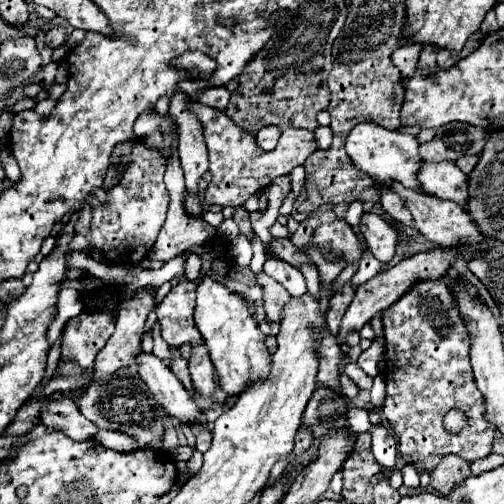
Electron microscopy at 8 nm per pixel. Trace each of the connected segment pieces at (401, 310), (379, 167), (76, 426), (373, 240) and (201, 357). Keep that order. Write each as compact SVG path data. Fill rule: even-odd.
M443 276L441 280L423 280L415 284L409 294L401 296L397 304L383 312L383 332L385 332L385 384L387 394L383 402L383 418L393 428L399 438L399 454L405 462L413 464L417 472L431 472L439 460L447 454L457 454L465 462L475 462L479 458L489 456L493 440L497 432L493 432L491 424L485 424L485 400L481 400L481 392L477 392L477 384L473 384L473 372L469 364L469 336L465 334L465 324L459 318L457 302L451 296L451 280ZM457 408L465 412L467 426L461 432L449 432L443 426L445 414Z
M357 124L357 128L353 128L353 132L349 132L347 136L347 154L353 160L353 166L359 172L367 174L379 186L391 188L393 182L399 182L405 188L421 190L421 184L417 182L419 162L415 158L419 154L419 142L411 134L403 134L397 130L391 132L377 124Z
M59 400L45 404L45 416L41 422L51 428L59 428L73 440L89 440L97 434L97 426L85 420L73 400Z
M363 214L361 232L369 244L369 250L381 264L393 260L397 248L397 232L393 232L393 228L381 216Z
M197 346L189 358L189 370L195 384L195 390L203 398L211 398L215 390L215 368L205 346Z

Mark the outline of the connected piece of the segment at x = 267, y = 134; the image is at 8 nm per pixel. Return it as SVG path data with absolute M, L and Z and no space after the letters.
M263 126L257 132L257 146L263 150L273 150L277 146L279 136L281 136L281 130L277 126Z

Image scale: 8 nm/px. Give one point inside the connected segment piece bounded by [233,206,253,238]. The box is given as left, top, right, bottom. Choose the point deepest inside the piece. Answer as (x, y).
(241, 216)

